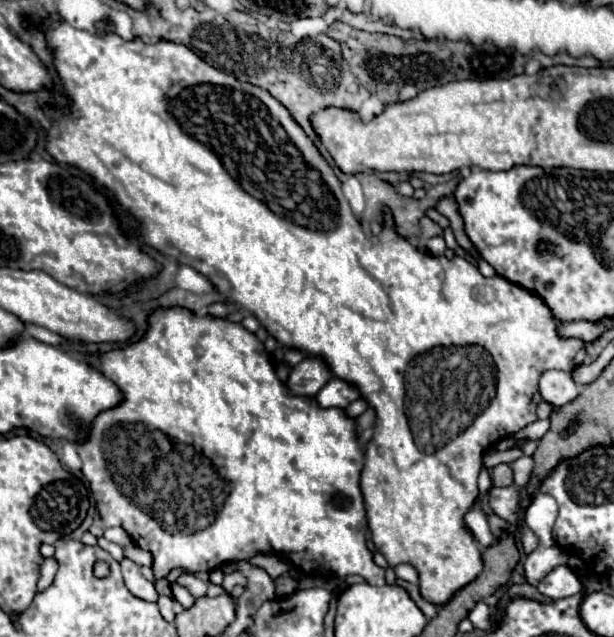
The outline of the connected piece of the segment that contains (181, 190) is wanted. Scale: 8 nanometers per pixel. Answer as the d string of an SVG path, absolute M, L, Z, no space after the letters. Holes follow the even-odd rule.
M41 21L41 33L47 39L47 47L53 51L53 65L61 77L61 85L69 99L69 105L65 109L57 109L51 103L43 105L43 113L51 123L45 137L47 153L57 163L67 163L85 171L101 187L111 191L119 201L121 209L139 221L139 237L143 243L151 245L161 255L175 257L179 259L181 265L193 267L201 275L209 277L213 287L221 295L235 301L239 307L247 309L251 315L255 315L255 319L267 329L271 337L277 339L277 343L297 349L305 357L319 357L321 361L325 361L329 371L333 371L333 377L347 381L359 391L359 397L365 399L367 405L375 411L373 437L365 447L365 467L361 473L361 491L365 499L367 523L373 535L373 543L389 563L411 563L419 571L419 587L425 599L429 599L435 605L449 601L451 593L471 583L483 569L479 543L473 539L473 535L465 529L465 523L463 523L463 515L471 509L473 501L479 495L477 477L481 471L483 453L491 445L501 441L501 437L511 437L513 433L517 433L519 429L527 427L537 419L535 411L537 411L539 395L535 399L535 393L537 393L539 375L553 367L571 367L573 371L577 365L581 365L585 357L585 343L573 337L567 337L567 339L559 337L557 329L561 321L551 313L551 309L547 309L547 303L539 295L507 281L501 275L487 277L487 285L485 285L485 277L465 257L455 255L453 259L447 259L445 255L431 255L429 251L413 245L405 237L399 237L399 233L395 233L395 225L391 225L391 213L387 213L387 209L383 209L381 231L367 235L361 221L351 211L349 201L345 199L339 179L335 177L331 165L323 159L323 155L305 135L301 125L291 117L287 107L283 107L269 91L259 89L257 85L251 85L251 83L243 83L237 77L207 65L191 49L173 41L145 43L139 37L125 41L117 33L79 31L71 27L67 21L57 21L57 27L53 27L53 21ZM453 409L459 409L459 413L481 413L483 409L485 411L463 433L459 433L453 439L453 437L447 437L447 433L449 435L453 433Z

